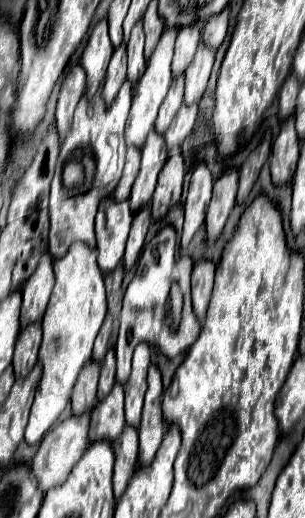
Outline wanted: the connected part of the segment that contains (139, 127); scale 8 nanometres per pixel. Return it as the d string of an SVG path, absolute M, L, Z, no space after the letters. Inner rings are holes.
M165 28L151 60L147 62L147 70L145 74L141 76L141 80L137 82L135 90L133 90L133 104L131 104L131 112L129 112L129 120L127 120L127 126L125 126L125 140L127 140L127 146L137 146L141 148L147 140L147 134L153 130L155 126L155 118L157 118L157 112L159 112L159 106L169 90L169 84L173 80L171 76L171 58L173 58L173 50L175 50L175 38L177 38L177 30L175 28Z

